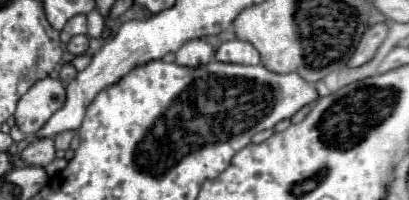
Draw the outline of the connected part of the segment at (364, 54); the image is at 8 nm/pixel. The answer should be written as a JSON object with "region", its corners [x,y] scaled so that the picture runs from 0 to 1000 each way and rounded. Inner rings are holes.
{"region":[[[922,115],[912,135],[902,135],[888,165],[863,285],[848,305],[848,335],[878,335],[878,325],[907,305],[912,275],[922,265],[922,245],[927,245],[927,225],[946,185],[946,155],[951,155],[951,115]]]}

